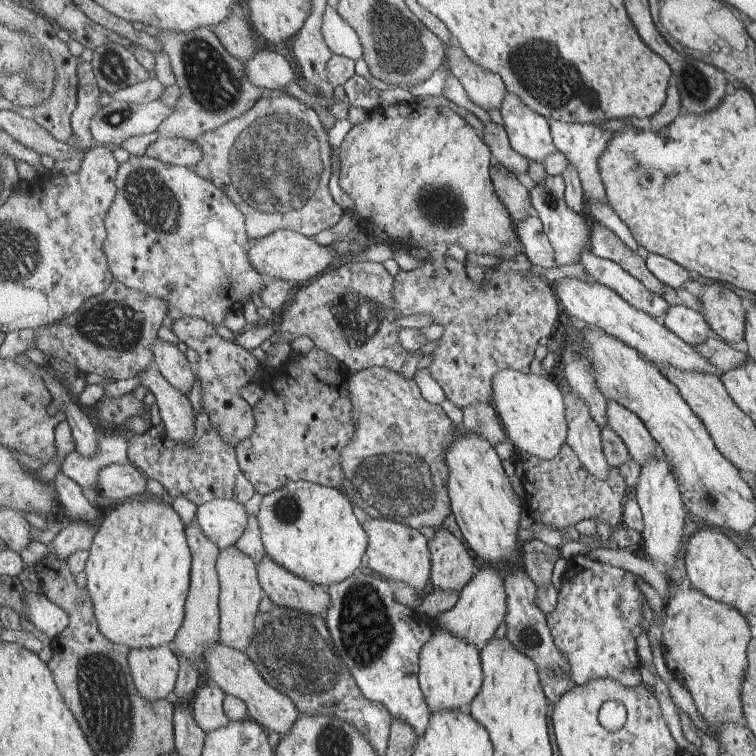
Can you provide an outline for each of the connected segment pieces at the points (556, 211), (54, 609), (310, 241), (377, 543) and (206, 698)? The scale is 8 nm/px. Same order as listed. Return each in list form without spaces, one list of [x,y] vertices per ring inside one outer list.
[[[545,175],[544,179],[530,188],[531,206],[538,212],[544,222],[544,229],[553,246],[555,266],[577,264],[584,254],[585,248],[590,248],[590,227],[585,224],[582,216],[569,208],[566,200],[566,180],[564,175]]]
[[[43,593],[28,594],[23,616],[50,640],[58,638],[70,624],[67,612],[51,602]]]
[[[282,229],[265,239],[254,240],[249,250],[249,260],[261,274],[268,275],[270,278],[291,281],[297,285],[319,276],[325,268],[333,264],[335,258],[338,259],[338,256],[333,255],[331,246],[319,244],[314,237],[307,238],[298,232]]]
[[[386,517],[371,518],[363,523],[368,532],[368,571],[383,576],[395,585],[408,585],[421,592],[432,578],[432,550],[427,538],[419,529],[405,522],[392,521]]]
[[[209,680],[191,704],[197,724],[206,734],[227,728],[231,720],[224,710],[227,695],[214,681]]]

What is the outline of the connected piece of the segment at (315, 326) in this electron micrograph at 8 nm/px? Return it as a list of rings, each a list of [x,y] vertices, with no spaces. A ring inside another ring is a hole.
[[[347,262],[321,275],[307,286],[296,287],[291,304],[284,307],[285,312],[282,312],[283,321],[279,327],[283,329],[283,340],[285,336],[289,336],[289,340],[308,336],[318,349],[329,351],[339,361],[345,363],[353,373],[376,366],[387,367],[397,372],[403,370],[405,362],[410,360],[411,352],[399,340],[403,327],[395,322],[397,314],[402,315],[396,308],[396,279],[397,277],[387,272],[383,263]]]

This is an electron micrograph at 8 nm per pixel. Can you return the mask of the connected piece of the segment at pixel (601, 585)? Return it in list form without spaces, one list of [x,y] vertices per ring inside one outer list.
[[[579,554],[569,559],[561,580],[558,605],[546,617],[554,643],[568,660],[577,686],[593,679],[615,679],[629,688],[641,685],[637,638],[643,631],[643,595],[635,575]]]

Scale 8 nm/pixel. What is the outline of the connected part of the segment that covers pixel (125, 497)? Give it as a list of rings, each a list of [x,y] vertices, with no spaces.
[[[111,464],[99,476],[97,493],[103,498],[121,504],[148,494],[147,478],[133,464]]]

